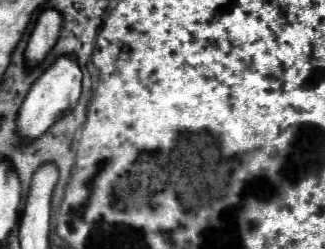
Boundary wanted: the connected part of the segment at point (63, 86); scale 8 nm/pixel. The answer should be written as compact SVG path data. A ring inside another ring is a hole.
M62 55L62 57L58 57L36 79L36 83L30 89L30 93L26 95L26 99L24 99L22 107L20 107L18 119L16 119L18 131L26 139L34 139L34 137L46 133L52 123L56 123L66 111L76 107L76 103L80 99L80 93L82 93L82 69L78 65L78 57L76 55Z

